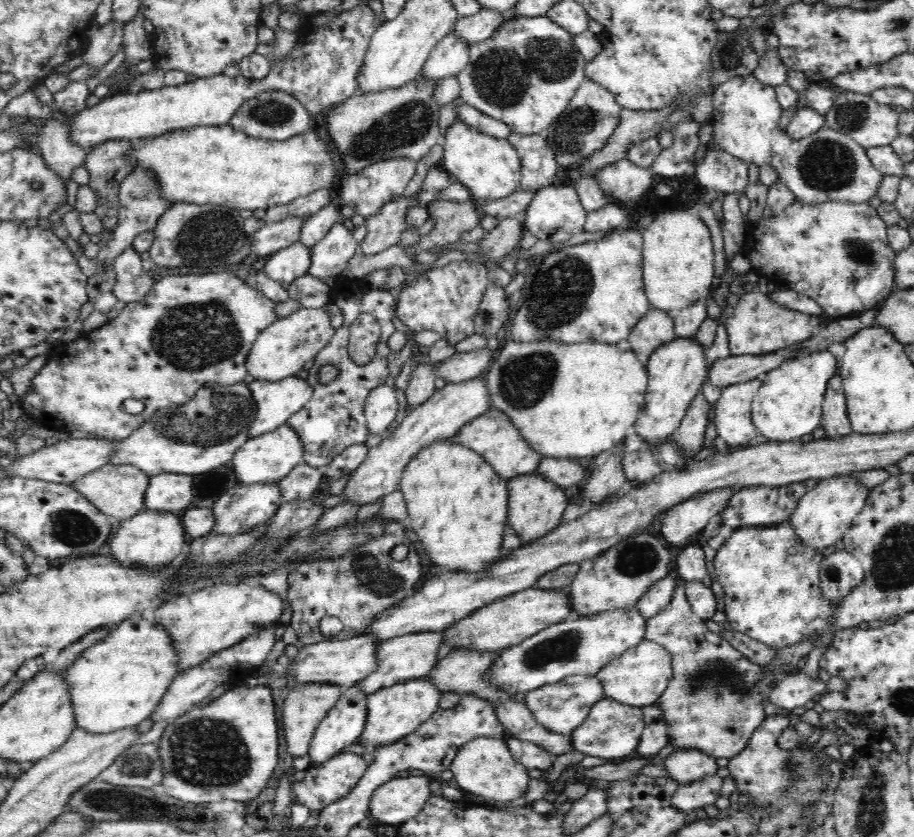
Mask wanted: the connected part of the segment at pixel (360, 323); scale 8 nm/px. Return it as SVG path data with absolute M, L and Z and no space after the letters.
M362 313L349 329L349 356L355 364L368 364L378 354L381 328L375 315Z

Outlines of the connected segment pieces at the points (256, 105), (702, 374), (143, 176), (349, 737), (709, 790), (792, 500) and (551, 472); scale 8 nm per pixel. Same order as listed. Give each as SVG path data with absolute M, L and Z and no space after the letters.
M272 89L262 91L245 100L229 120L230 126L247 136L263 140L284 141L310 130L310 113L296 97L288 92Z
M676 338L660 346L650 356L647 368L649 374L645 404L634 427L637 435L641 436L647 444L658 446L666 442L666 438L676 434L690 404L702 391L702 385L708 378L709 370L704 349L695 338Z
M139 164L136 168L132 167L132 172L122 180L119 201L118 224L113 230L111 239L101 247L96 258L97 262L101 262L106 269L113 265L114 258L118 258L128 246L131 246L135 236L138 236L141 232L153 231L160 216L174 204L174 202L162 198L157 180L155 180L155 174L147 168L139 166Z
M357 685L345 688L337 703L328 711L324 720L320 721L318 728L312 737L308 754L312 764L323 763L330 760L332 756L342 753L346 746L352 746L358 742L365 727L367 715L367 695Z
M714 774L714 776L704 776L690 784L679 785L671 798L672 807L685 815L691 811L702 813L703 805L714 804L721 797L722 782L723 779Z
M809 479L778 488L772 486L743 487L730 497L726 508L721 512L721 524L724 529L732 531L740 526L761 526L786 522L791 518L800 497L804 496L806 491L812 490L818 482L818 479Z
M542 457L540 466L536 468L536 474L563 488L570 488L578 484L584 477L584 468L578 462L569 459Z

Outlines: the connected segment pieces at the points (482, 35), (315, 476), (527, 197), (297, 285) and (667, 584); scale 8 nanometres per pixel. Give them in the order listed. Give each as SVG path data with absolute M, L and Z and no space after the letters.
M482 9L472 16L459 17L453 31L458 38L471 45L490 38L503 22L501 12Z
M304 459L282 481L279 482L282 502L308 500L322 483L324 469L313 468Z
M520 188L508 196L499 198L495 201L489 201L485 205L477 205L477 213L480 216L488 215L494 216L498 220L504 218L523 218L527 206L535 195L536 190L524 190Z
M306 273L289 284L289 297L297 300L304 308L320 308L330 302L333 286L316 276Z
M669 574L652 584L648 592L645 592L637 602L642 617L652 618L667 608L674 588L676 588L675 576Z

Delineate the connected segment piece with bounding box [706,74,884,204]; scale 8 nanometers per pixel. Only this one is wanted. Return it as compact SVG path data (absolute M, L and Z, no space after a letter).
M753 74L734 76L715 87L710 120L714 138L708 149L723 150L746 164L770 164L777 176L804 204L832 201L860 204L876 196L884 175L874 168L866 148L852 138L824 126L819 133L794 141L780 128L782 106L775 87L760 82Z

